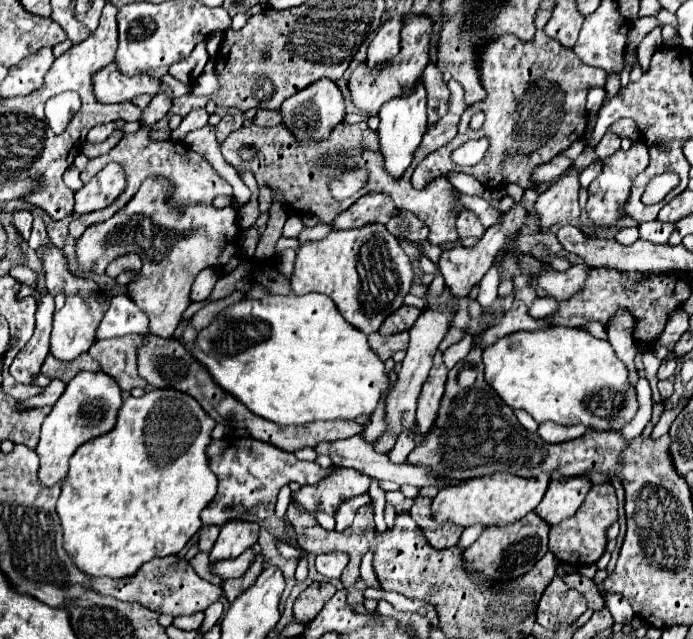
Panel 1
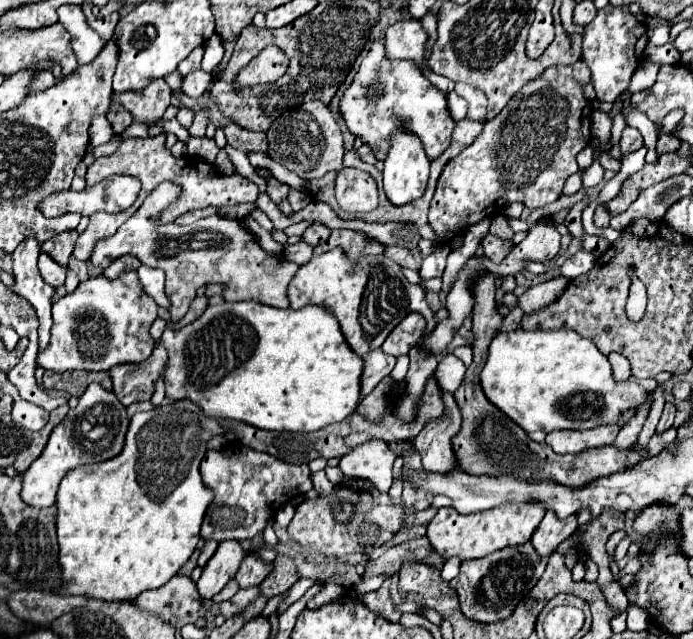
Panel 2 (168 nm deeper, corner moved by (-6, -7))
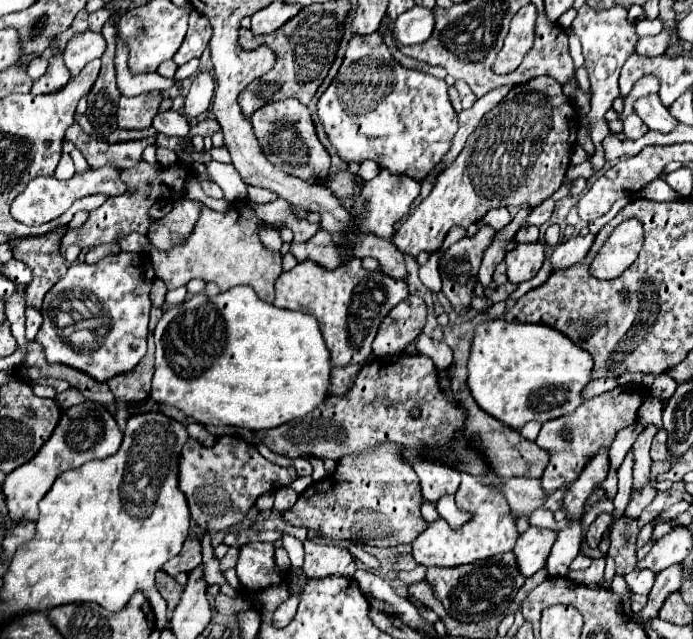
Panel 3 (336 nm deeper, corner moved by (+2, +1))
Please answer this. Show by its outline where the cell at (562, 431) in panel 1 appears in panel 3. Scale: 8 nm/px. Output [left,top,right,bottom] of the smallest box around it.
[536,387,646,493]

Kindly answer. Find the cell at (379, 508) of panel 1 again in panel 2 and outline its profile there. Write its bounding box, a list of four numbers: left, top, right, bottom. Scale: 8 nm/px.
[340,441,394,493]

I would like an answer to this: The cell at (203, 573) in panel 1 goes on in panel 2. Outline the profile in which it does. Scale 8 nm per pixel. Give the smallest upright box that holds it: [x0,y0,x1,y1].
[212,579,240,603]

